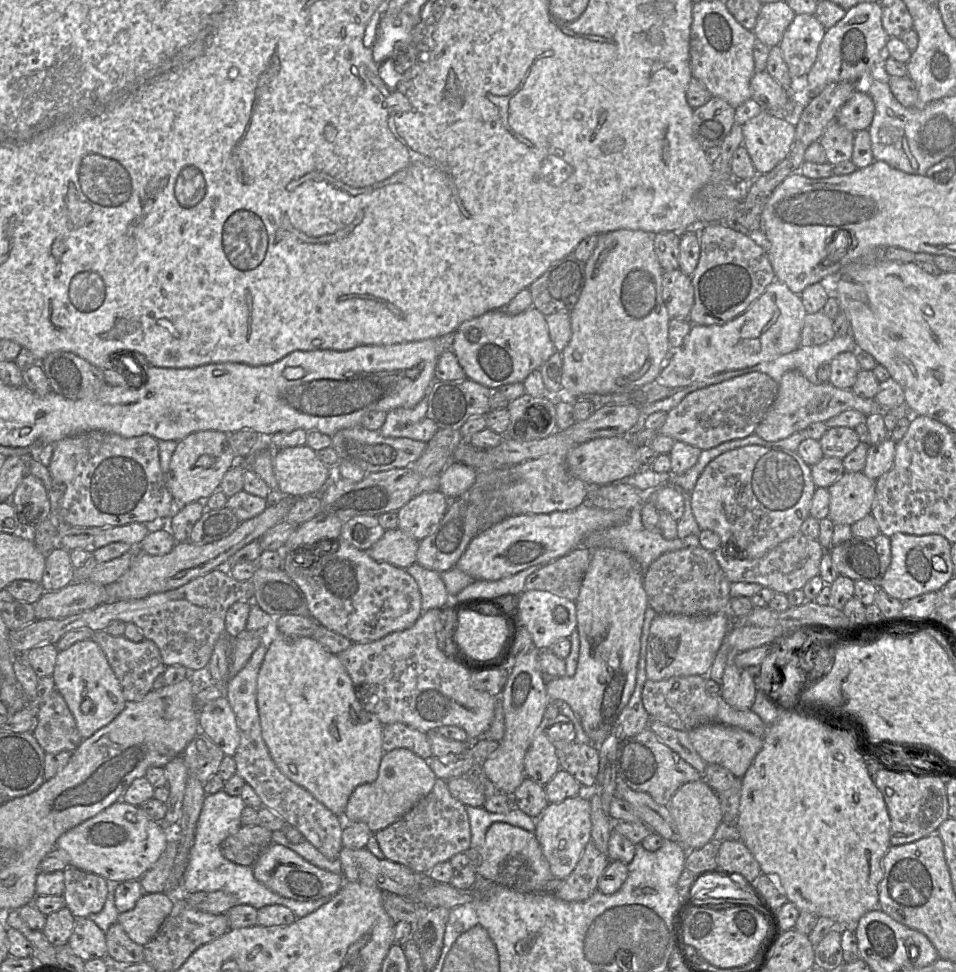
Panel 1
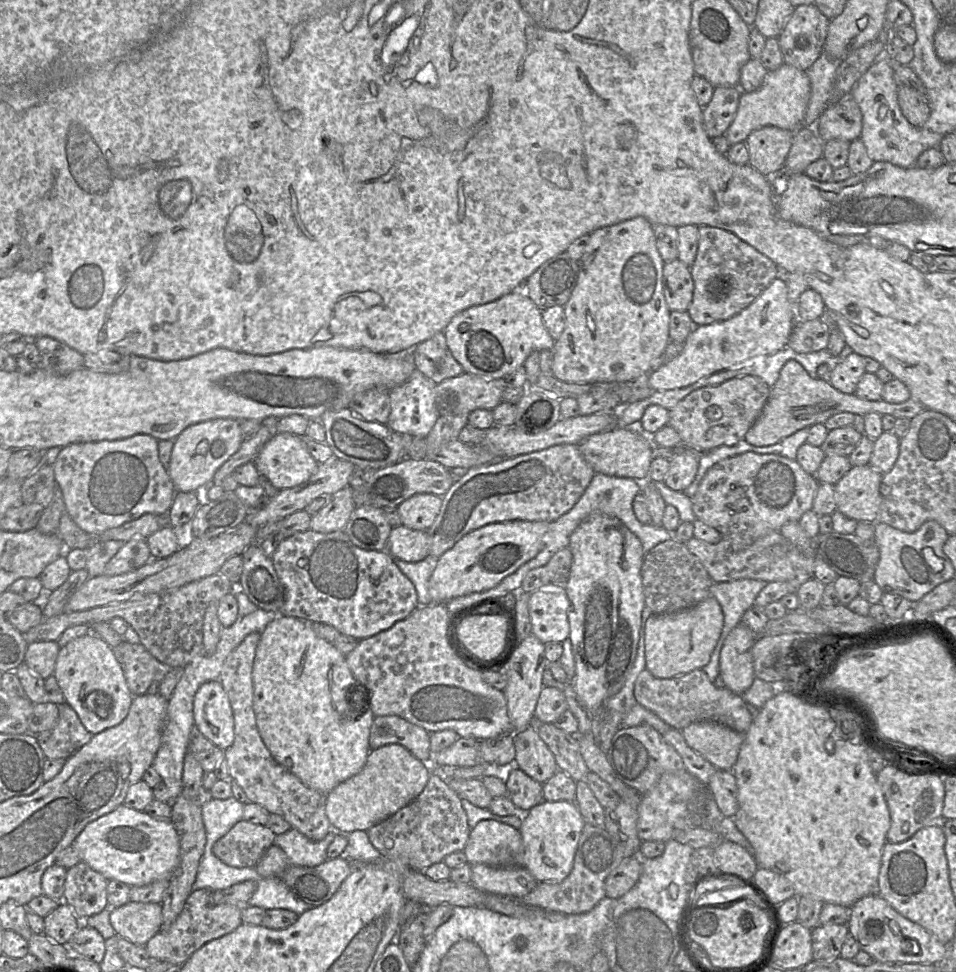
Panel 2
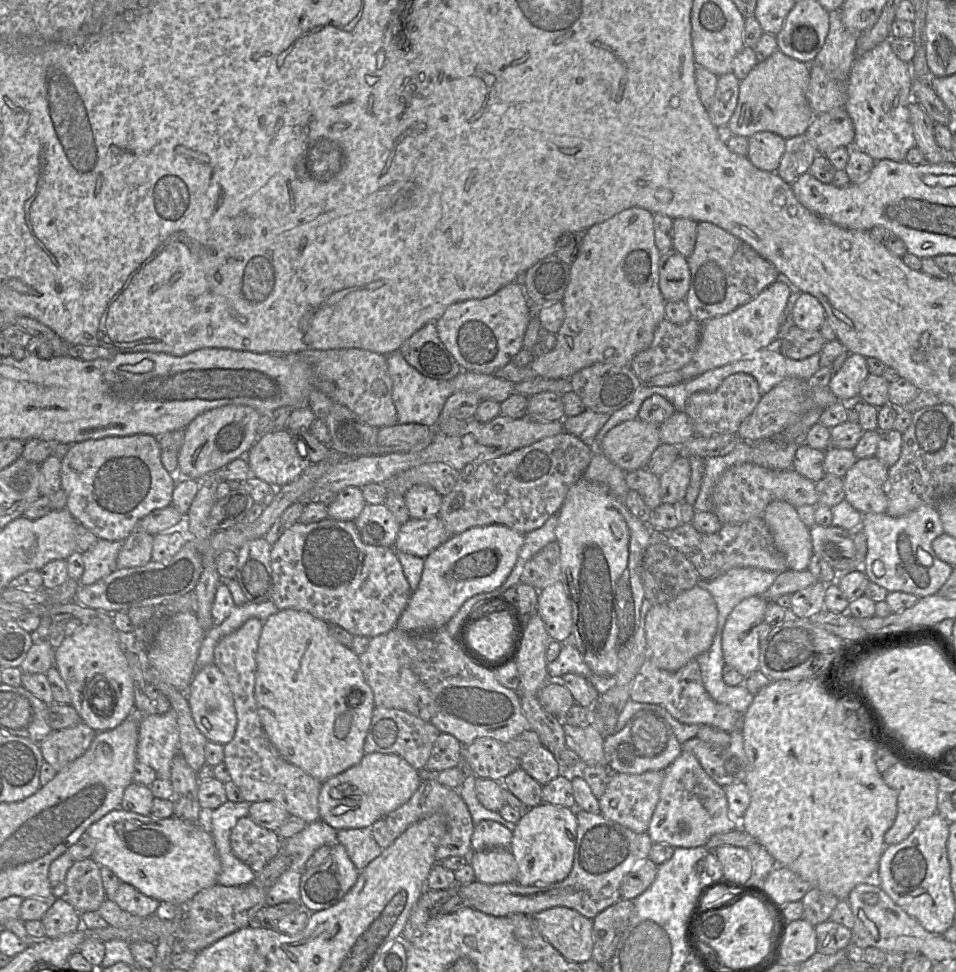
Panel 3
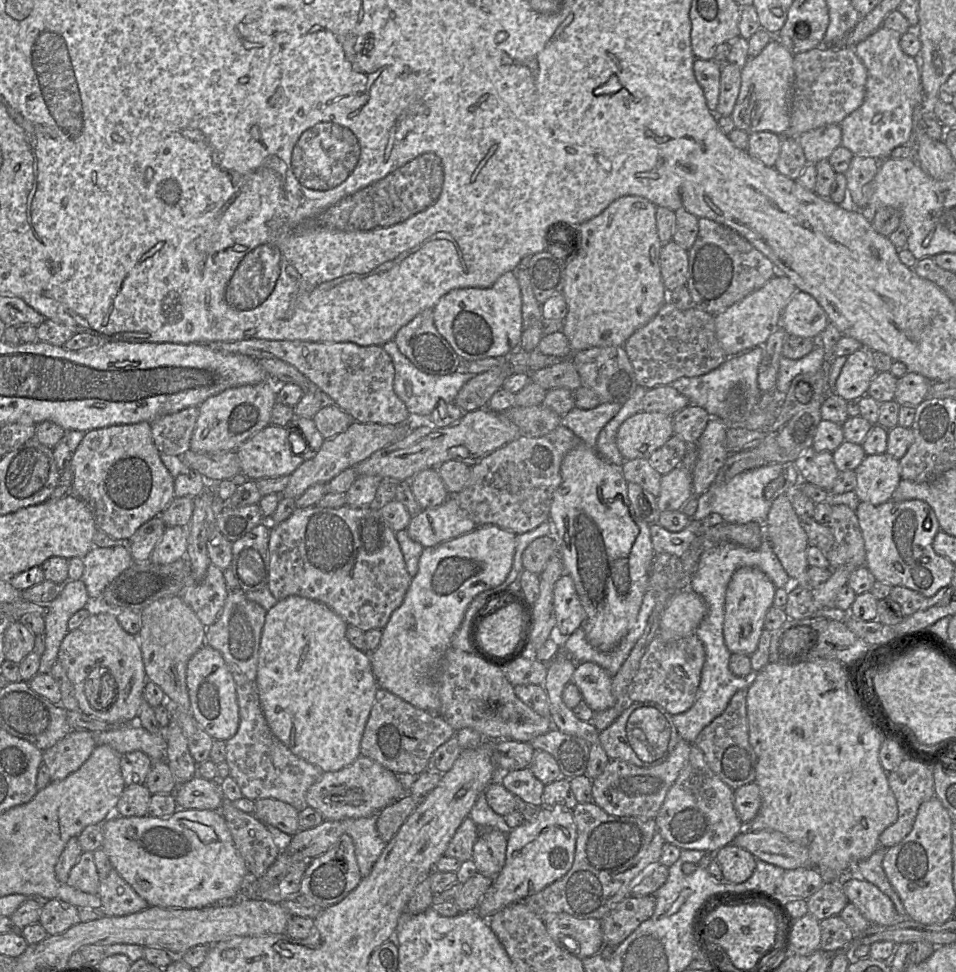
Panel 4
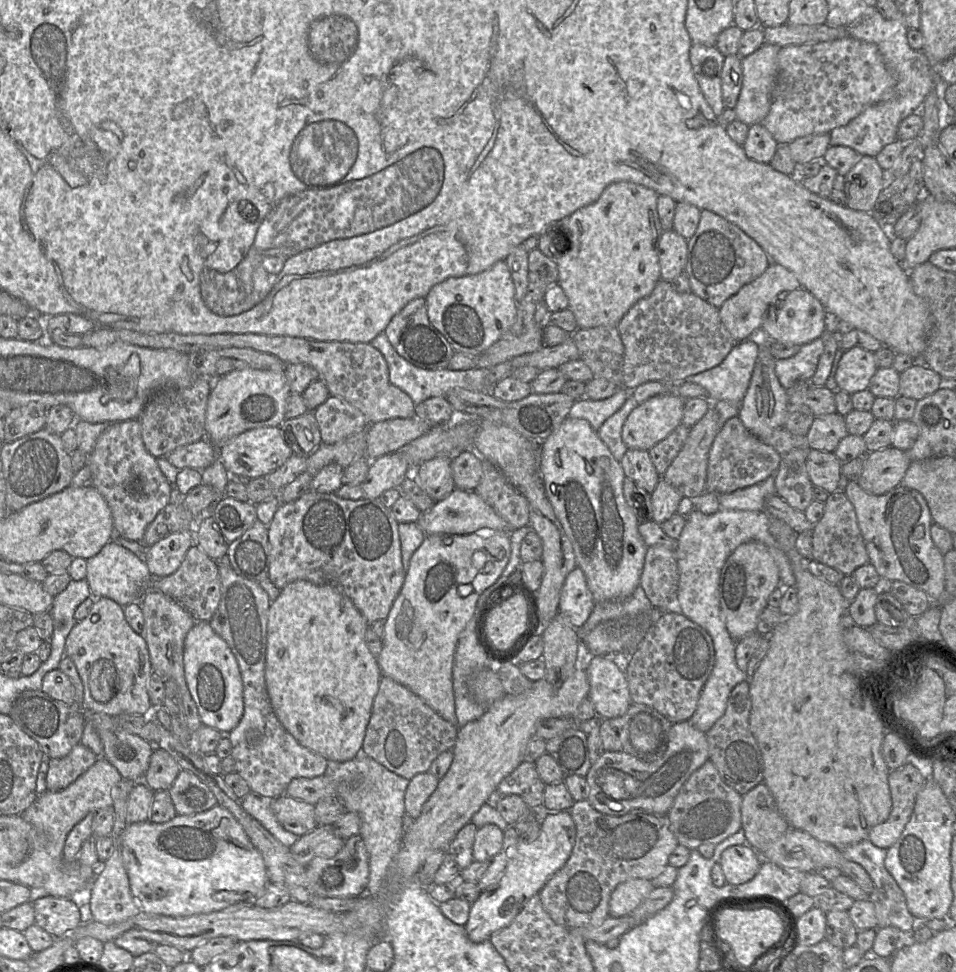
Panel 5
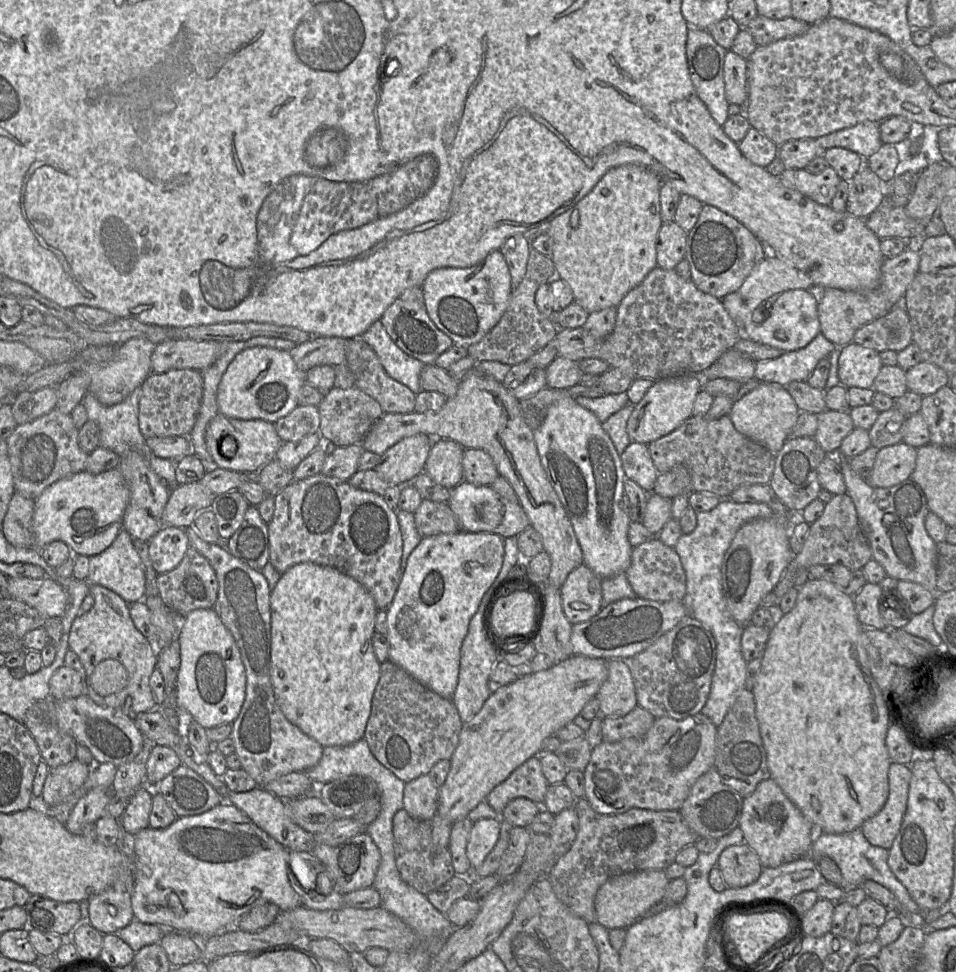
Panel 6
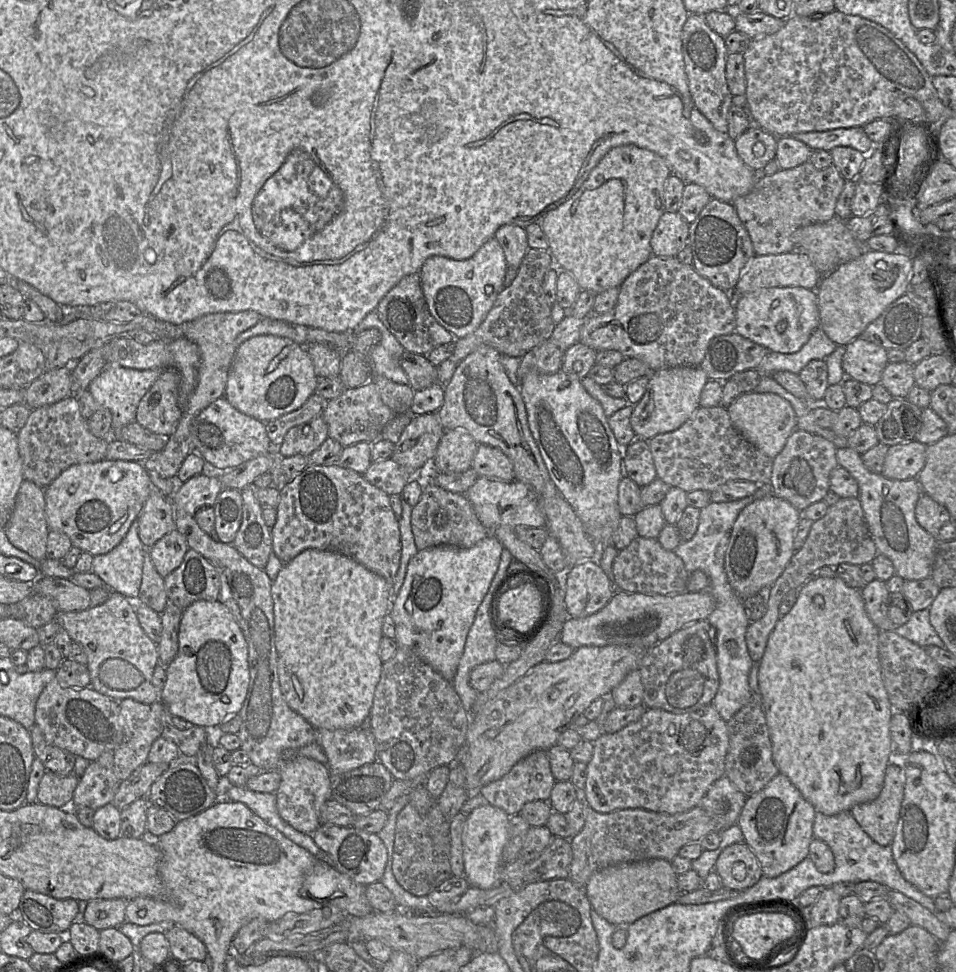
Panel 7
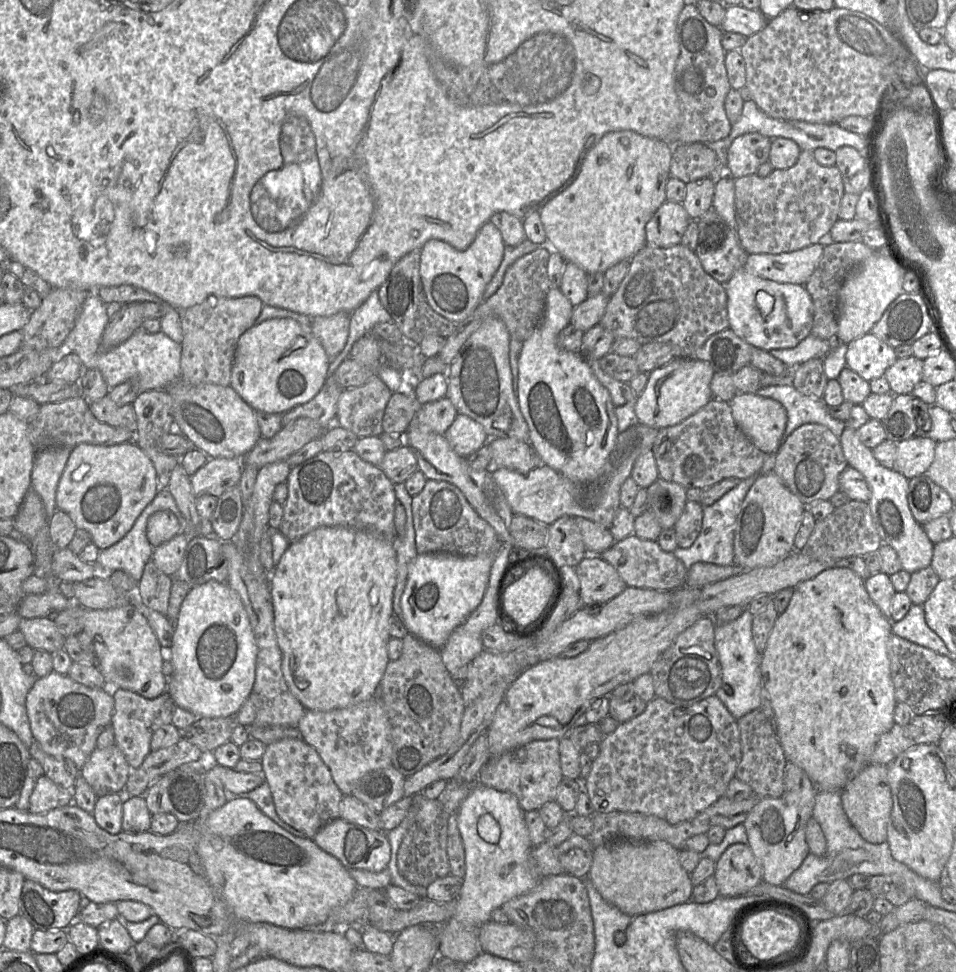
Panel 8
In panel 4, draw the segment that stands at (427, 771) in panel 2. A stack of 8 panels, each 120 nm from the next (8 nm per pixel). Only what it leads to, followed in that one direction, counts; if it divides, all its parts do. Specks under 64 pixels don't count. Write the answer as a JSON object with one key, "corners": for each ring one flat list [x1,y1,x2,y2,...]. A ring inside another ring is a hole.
{"corners":[[359,756,350,765,333,772,324,772,306,793,308,806,321,813,324,820,342,821,378,814,382,809,407,793,396,774,365,756]]}

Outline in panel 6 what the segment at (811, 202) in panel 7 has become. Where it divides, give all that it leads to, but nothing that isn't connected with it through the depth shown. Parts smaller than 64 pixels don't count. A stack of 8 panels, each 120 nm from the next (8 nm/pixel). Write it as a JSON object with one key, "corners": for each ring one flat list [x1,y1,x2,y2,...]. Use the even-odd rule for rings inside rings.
{"corners":[[829,165,818,174,812,174,805,168,786,169,778,178,785,187,797,190,805,197,825,206,831,205,841,181]]}

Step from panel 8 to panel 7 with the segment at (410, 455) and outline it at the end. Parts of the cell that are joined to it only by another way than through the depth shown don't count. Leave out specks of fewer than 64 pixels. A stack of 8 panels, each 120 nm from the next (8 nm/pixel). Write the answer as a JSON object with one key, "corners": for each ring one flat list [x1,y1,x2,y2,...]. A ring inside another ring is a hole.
{"corners":[[391,458,372,462,363,476,369,483,390,496,401,495,407,483,415,477,419,479,418,476,412,475]]}

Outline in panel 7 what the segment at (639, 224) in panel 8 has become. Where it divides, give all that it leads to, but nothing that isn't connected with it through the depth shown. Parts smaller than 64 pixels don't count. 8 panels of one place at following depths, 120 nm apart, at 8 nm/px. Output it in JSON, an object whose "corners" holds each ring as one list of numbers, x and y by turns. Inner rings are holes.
{"corners":[[635,145,612,148,590,172,575,195,549,211,540,223,547,237,548,251,554,259,554,267,571,273,581,290,599,294,606,289,620,287,632,272,653,255,650,241,665,212,665,184,671,174,665,160,650,150]]}

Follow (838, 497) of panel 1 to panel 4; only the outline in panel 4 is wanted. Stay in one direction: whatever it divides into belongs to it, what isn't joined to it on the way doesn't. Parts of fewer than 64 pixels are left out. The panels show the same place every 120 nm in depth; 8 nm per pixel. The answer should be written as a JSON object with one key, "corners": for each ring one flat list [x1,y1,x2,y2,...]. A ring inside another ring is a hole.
{"corners":[[886,452,866,455,855,473,857,497,873,505,889,501,902,479,899,460]]}

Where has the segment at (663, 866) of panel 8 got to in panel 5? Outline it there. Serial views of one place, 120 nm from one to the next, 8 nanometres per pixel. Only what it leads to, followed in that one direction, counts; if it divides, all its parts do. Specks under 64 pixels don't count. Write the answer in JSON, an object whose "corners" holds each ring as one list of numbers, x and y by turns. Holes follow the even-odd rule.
{"corners":[[632,879,619,884,610,897,609,916,629,916,653,889,651,881,646,879]]}

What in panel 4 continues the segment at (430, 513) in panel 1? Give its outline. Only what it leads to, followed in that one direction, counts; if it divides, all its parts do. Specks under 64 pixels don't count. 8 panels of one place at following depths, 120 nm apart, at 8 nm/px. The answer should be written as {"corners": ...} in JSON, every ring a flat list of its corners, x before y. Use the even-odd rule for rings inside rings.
{"corners":[[436,468,417,473,410,480,410,484,412,492,423,510,443,504,450,495]]}

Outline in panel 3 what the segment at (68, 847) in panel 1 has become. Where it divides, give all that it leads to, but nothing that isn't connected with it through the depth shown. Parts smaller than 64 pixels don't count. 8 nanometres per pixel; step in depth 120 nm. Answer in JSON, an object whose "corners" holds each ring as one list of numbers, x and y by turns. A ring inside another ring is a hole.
{"corners":[[114,809,97,822,93,823,86,830,86,834,94,841,94,851,92,858,99,866,106,866,111,869,120,881,133,885,138,891,146,896,155,898,161,902,161,909,163,906,180,906,180,909,185,910,185,904,199,891,211,887,217,883,219,873,221,871,221,862,215,847,214,840,211,834,205,831,200,824,193,824,177,817,170,817,164,819,155,819,150,815,140,815,133,812,127,812,123,809]]}

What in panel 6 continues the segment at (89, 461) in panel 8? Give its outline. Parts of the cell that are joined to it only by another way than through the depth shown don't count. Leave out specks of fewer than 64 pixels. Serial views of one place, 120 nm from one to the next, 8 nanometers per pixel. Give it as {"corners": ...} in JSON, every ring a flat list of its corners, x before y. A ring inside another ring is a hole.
{"corners":[[117,468,99,474,84,470,59,479,35,499,32,519,34,547,41,550,58,540,66,543,74,555,102,553,123,529,129,499,129,487]]}

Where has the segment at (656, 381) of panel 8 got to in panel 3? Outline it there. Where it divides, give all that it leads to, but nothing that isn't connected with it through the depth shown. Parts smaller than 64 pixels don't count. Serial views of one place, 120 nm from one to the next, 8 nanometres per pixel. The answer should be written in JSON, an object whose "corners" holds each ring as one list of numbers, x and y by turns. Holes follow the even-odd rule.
{"corners":[[636,418,608,431,600,453,623,471,631,472,646,468,660,444,659,426]]}

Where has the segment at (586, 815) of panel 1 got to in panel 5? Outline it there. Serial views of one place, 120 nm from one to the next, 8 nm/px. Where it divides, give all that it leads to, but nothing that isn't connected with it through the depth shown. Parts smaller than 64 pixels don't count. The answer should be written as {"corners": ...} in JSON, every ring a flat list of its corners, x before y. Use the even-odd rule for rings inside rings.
{"corners":[[541,809,541,831,533,842,521,838,509,848,509,858,503,874,492,885,483,890,477,900,471,904,468,920,464,925,466,934,473,943,490,939,492,934,508,926,518,915,525,903,539,894,546,882,560,870,569,859,576,837,576,825,569,811,546,812]]}

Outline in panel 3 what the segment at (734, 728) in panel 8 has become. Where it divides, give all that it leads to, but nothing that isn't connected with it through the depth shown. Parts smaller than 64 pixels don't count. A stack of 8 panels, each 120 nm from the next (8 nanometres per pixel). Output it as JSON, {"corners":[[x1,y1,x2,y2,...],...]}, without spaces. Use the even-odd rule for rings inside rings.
{"corners":[[664,770,646,771,642,774,611,773,605,792,598,799,600,813,636,833,647,833,659,801,663,779]]}

